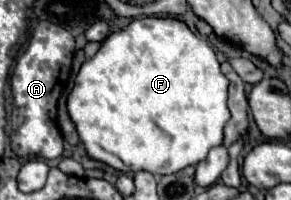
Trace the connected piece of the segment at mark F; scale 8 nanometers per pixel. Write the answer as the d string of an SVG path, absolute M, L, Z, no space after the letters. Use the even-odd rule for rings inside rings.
M140 17L140 19L132 19L122 31L110 33L102 47L98 49L98 53L92 59L86 59L74 79L74 87L68 95L68 113L78 129L78 135L88 151L88 155L92 159L104 161L110 167L124 171L124 173L134 173L134 171L150 171L154 175L168 175L168 173L178 173L188 165L196 165L200 163L208 151L216 145L220 145L224 141L224 125L230 119L230 111L226 107L226 97L228 97L228 79L226 75L220 71L220 63L216 59L214 49L208 45L208 41L198 35L194 35L194 31L180 19L176 17Z

